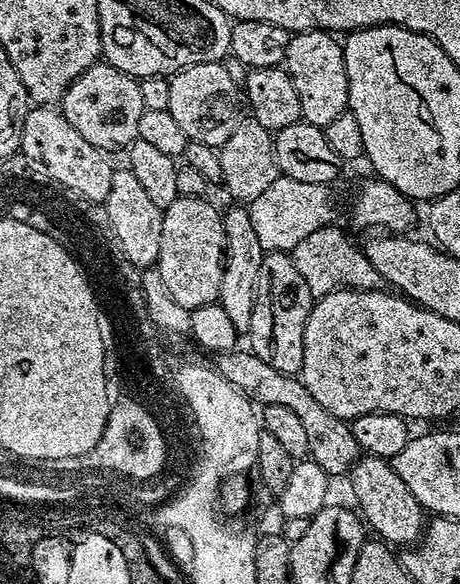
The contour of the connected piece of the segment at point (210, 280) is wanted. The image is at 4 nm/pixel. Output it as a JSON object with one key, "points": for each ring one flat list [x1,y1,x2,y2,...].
{"points":[[178,197,162,214,164,231,160,231,160,255,157,268,160,279,168,286,172,299,185,309,195,309,215,304,220,295,222,264,226,262,226,232,222,226,222,213,214,205,209,205,206,197]]}

